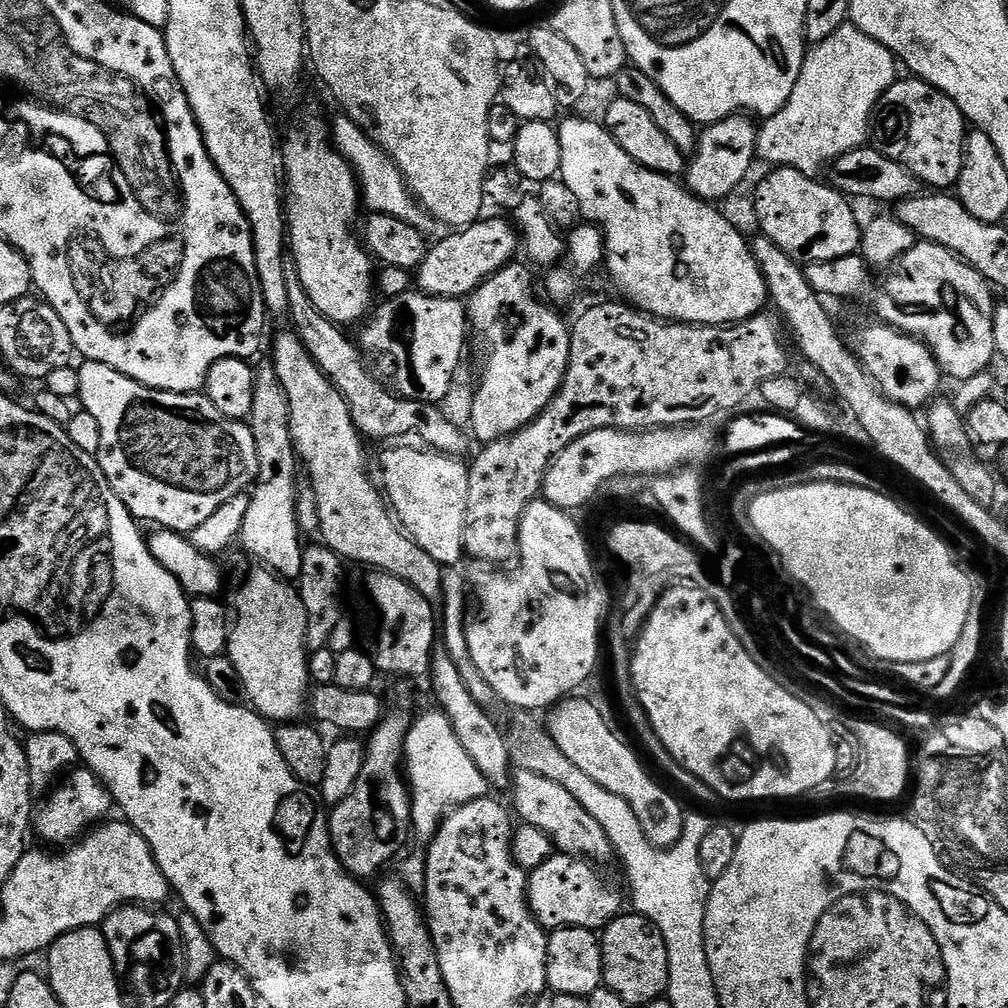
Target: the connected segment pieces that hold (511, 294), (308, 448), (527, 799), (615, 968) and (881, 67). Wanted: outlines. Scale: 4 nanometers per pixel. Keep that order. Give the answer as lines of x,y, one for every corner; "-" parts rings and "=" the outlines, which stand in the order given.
520,262
509,264
467,297
468,323
475,339
476,336
480,339
480,356
484,359
480,364
480,385
472,396
471,435
480,436
481,445
513,436
525,428
531,420
542,414
544,407
560,391
568,369
572,333
569,325
564,325
563,318
556,313
559,311
551,303
541,300
536,297
531,274
=
287,331
277,334
276,341
272,344
270,361
277,370
278,380
290,402
290,430
296,447
296,455
299,463
303,467
304,464
308,467
308,476
312,479
310,491
316,497
318,506
319,539
341,560
345,562
353,560
356,564
369,564
367,566
369,569
388,572
402,582
406,582
411,588
418,590
429,603
434,604
441,601
443,599
441,586
443,567
434,562
430,554
422,551
406,535
404,529
394,519
393,513
386,507
386,500
381,489
377,485
376,489
372,485
371,478
368,477
368,468
364,465
365,441
356,428
343,394
328,381
324,371
314,362
314,358
310,358
306,346
295,331
=
520,768
511,777
511,792
511,807
515,815
523,823
546,833
552,839
552,847
557,853
578,856
593,862
613,859
612,843
606,830
602,830
602,826
584,809
582,802
578,802
578,798
574,798
570,790
566,790
566,786
558,786
558,782
550,782
550,778
534,774
534,770
=
621,914
603,929
602,943
604,946
604,984
614,994
621,996
629,1006
643,1006
651,1000
659,1000
665,995
668,986
668,951
662,942
662,934
639,914
=
849,22
843,24
830,38
811,45
804,53
802,74
798,74
798,82
794,82
794,94
778,110
778,114
767,117
759,125
758,146
756,155
768,166
793,168
802,174
813,178
819,177
820,171
827,169
832,161
842,154
855,148
865,147
870,136
872,113
876,111
876,104
890,90
890,86
898,79
898,61
890,49
882,46
870,34

